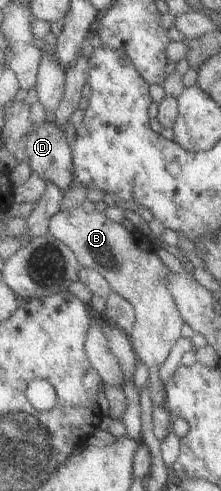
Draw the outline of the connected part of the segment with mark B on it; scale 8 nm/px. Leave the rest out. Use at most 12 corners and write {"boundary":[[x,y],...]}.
{"boundary":[[58,210],[48,232],[110,292],[130,302],[127,332],[157,371],[183,319],[166,287],[158,244],[105,212]]}

